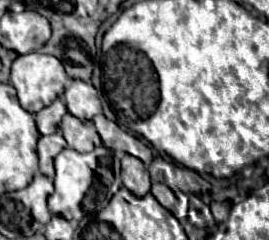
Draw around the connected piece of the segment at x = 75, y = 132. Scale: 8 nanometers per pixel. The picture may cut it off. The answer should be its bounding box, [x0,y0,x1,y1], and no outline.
[60,114,103,152]

